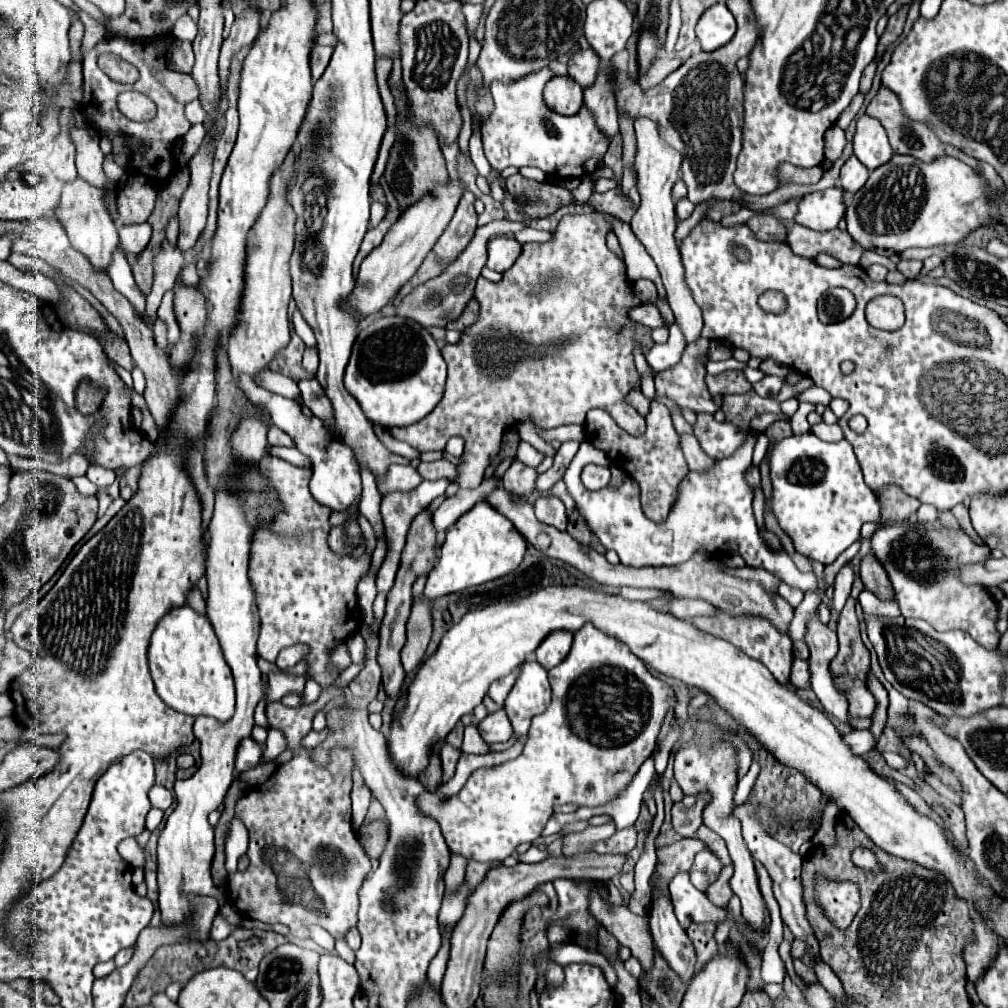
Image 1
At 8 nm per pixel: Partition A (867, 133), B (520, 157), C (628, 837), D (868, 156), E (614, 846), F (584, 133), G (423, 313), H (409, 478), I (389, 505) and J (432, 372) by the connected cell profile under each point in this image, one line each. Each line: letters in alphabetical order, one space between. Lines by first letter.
A D
B F
C E
G
H
I
J

